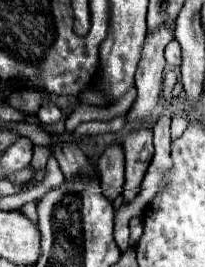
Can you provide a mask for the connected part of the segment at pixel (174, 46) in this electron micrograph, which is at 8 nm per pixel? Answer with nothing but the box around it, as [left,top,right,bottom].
[166,41,182,69]

